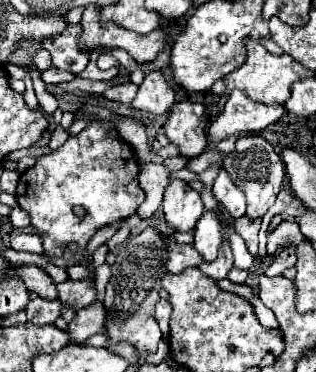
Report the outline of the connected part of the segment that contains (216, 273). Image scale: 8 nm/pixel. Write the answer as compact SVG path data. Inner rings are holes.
M222 243L222 251L218 251L218 259L212 263L204 263L200 267L200 271L204 271L210 279L218 281L224 279L228 275L228 271L232 269L232 251L228 247L228 243Z

